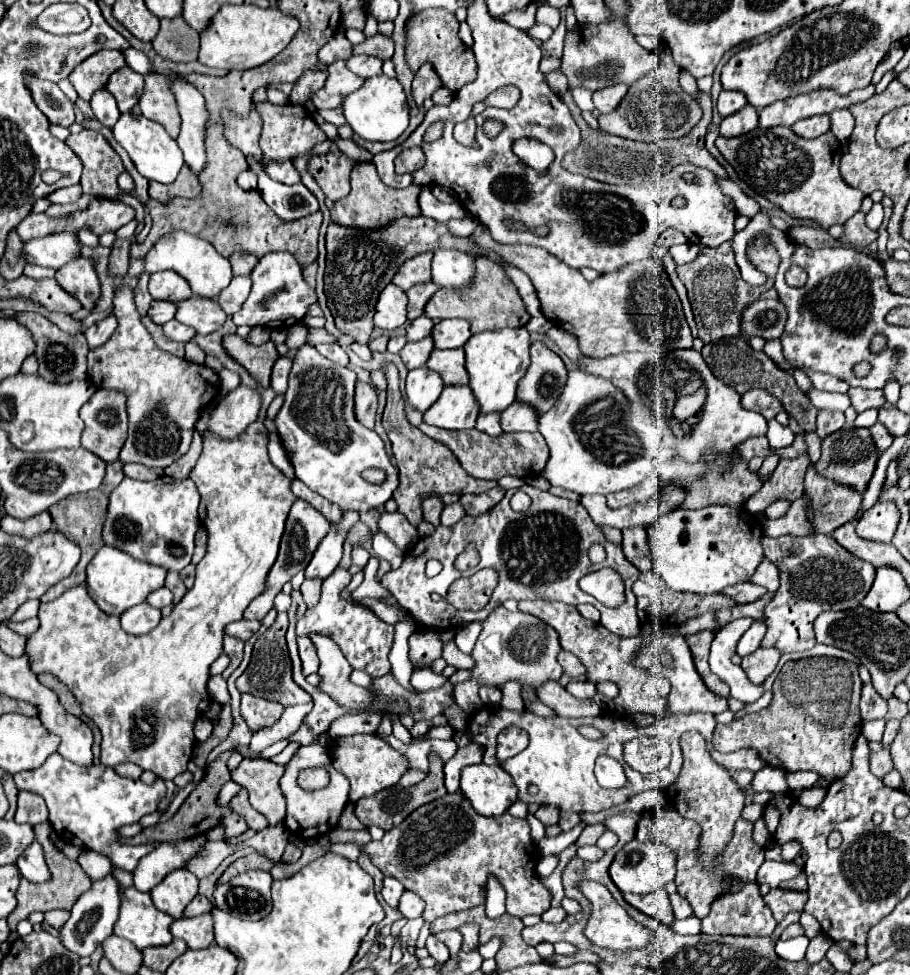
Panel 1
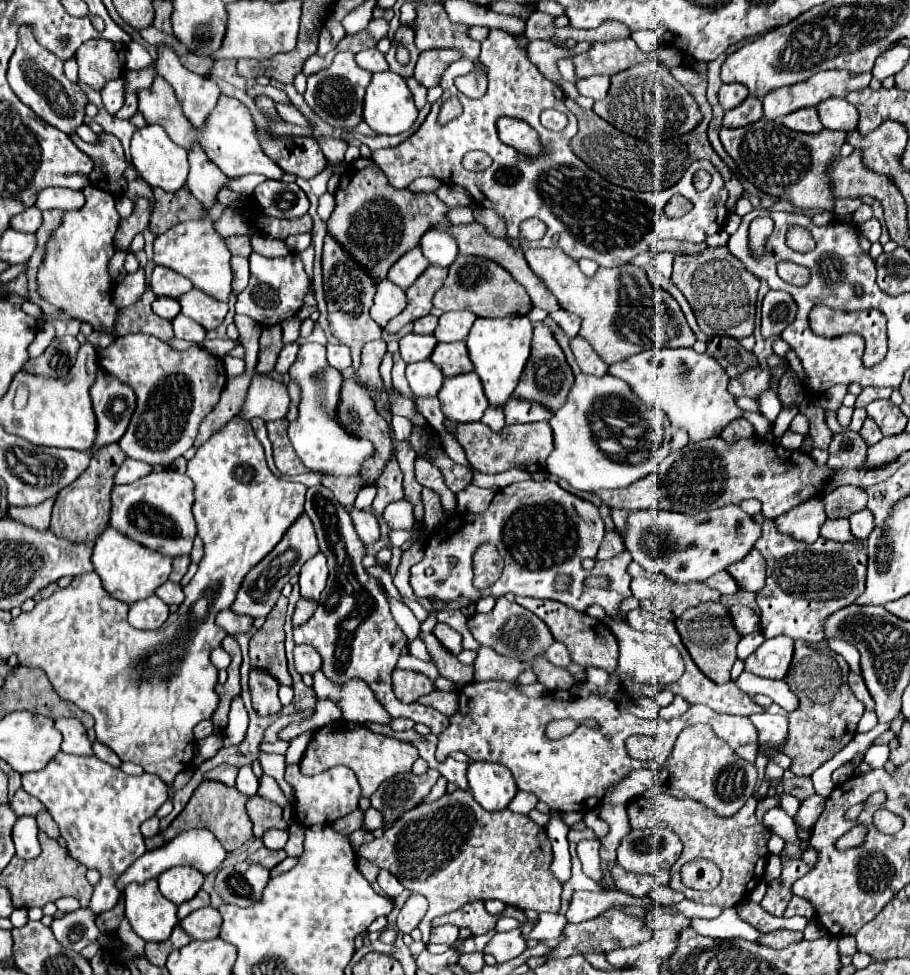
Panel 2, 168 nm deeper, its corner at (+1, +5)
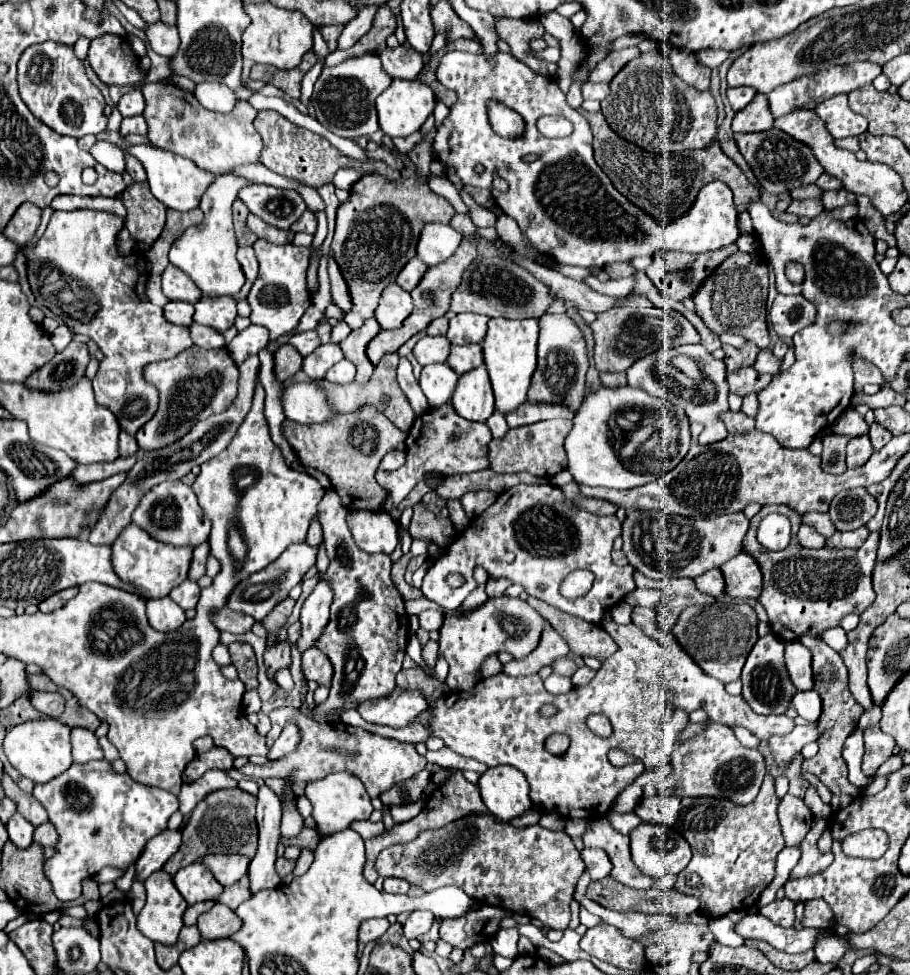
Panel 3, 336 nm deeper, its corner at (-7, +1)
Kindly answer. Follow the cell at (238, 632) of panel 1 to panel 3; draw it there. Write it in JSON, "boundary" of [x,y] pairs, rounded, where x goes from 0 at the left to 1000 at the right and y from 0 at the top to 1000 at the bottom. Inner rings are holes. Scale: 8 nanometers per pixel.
{"boundary":[[[244,625],[235,629],[233,637],[242,647],[251,647],[251,649],[273,649],[279,641],[279,635],[275,631],[259,629],[255,625]]]}

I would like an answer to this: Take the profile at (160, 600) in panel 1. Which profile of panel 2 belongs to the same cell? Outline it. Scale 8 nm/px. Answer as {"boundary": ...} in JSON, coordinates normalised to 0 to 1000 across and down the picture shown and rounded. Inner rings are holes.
{"boundary":[[[182,596],[180,600],[176,600],[176,602],[171,604],[171,610],[174,610],[180,618],[185,618],[185,621],[189,621],[189,618],[198,621],[198,618],[202,616],[202,606],[200,606],[200,602],[198,602],[196,598],[189,598],[189,596]]]}

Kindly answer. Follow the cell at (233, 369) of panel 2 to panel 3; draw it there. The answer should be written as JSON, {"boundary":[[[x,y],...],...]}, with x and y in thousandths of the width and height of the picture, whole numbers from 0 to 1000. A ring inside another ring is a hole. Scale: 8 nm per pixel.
{"boundary":[[[275,333],[264,339],[251,354],[251,362],[259,374],[266,374],[275,364],[281,364],[288,358],[288,350],[295,348],[295,339],[286,333]]]}

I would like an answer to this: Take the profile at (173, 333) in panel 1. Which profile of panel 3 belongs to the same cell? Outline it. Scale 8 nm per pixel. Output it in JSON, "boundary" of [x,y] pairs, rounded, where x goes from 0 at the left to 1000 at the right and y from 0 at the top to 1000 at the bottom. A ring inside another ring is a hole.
{"boundary":[[[211,331],[209,333],[209,346],[211,346],[213,354],[224,356],[224,358],[242,358],[242,356],[246,356],[246,346],[240,339],[235,339],[233,335]]]}

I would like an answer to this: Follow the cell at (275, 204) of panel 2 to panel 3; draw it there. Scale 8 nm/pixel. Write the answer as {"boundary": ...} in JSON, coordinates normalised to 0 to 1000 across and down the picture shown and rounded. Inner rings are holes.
{"boundary":[[[275,190],[262,198],[275,218],[305,235],[319,235],[336,216],[336,208],[323,194],[305,194],[299,190]]]}

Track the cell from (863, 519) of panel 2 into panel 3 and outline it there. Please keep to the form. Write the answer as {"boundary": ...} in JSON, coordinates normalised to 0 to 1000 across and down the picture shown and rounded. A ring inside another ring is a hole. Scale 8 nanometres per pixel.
{"boundary":[[[947,538],[938,545],[927,545],[927,547],[921,545],[921,549],[916,549],[914,553],[908,555],[908,561],[945,561],[954,549],[956,549],[956,545],[952,543],[952,538]]]}

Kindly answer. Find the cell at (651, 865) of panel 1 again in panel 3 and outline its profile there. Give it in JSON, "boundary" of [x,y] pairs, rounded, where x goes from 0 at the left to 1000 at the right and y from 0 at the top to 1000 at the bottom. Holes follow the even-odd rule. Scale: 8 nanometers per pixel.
{"boundary":[[[703,844],[695,854],[692,854],[692,873],[695,873],[695,883],[699,885],[699,889],[712,897],[712,899],[727,899],[732,895],[747,895],[760,881],[758,875],[758,867],[754,865],[754,861],[736,850],[736,848],[727,848],[727,846],[714,846],[714,844]]]}

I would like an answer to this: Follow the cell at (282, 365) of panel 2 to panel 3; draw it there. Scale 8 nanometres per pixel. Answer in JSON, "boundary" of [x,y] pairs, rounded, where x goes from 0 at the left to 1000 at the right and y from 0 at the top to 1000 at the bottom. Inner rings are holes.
{"boundary":[[[334,339],[334,342],[323,344],[323,346],[319,348],[319,352],[327,358],[327,362],[330,362],[332,366],[336,366],[336,364],[341,364],[341,362],[352,354],[352,348],[349,348],[347,339]]]}

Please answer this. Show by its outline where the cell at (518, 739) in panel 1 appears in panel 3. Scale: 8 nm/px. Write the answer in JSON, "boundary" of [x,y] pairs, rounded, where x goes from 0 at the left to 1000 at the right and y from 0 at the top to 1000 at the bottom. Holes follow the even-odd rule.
{"boundary":[[[547,785],[532,791],[525,807],[532,826],[549,842],[560,842],[585,828],[578,797],[560,785]]]}

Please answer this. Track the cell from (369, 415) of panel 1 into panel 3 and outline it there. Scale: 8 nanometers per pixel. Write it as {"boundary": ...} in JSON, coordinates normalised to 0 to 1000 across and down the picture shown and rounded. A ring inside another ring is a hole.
{"boundary":[[[404,415],[391,419],[382,426],[367,426],[365,430],[354,432],[354,434],[345,434],[345,436],[330,436],[330,434],[312,432],[310,444],[332,477],[345,479],[345,481],[354,483],[356,487],[360,487],[360,491],[365,493],[365,499],[371,504],[380,522],[402,522],[402,524],[418,522],[418,516],[404,516],[404,514],[422,514],[424,512],[422,499],[418,499],[413,493],[413,481],[415,481],[420,469],[433,461],[429,461],[424,454],[420,454],[415,450],[442,450],[442,452],[446,452],[446,446],[448,446],[446,442],[433,438],[418,422],[411,422],[411,417],[404,417]]]}

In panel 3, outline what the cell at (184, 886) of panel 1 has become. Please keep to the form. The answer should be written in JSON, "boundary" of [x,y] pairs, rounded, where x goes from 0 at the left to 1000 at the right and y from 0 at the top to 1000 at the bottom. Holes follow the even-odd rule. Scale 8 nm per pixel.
{"boundary":[[[211,885],[207,889],[200,889],[191,897],[191,908],[207,928],[229,924],[229,922],[240,922],[240,918],[246,912],[235,902],[235,897],[231,897],[231,893],[220,885]]]}

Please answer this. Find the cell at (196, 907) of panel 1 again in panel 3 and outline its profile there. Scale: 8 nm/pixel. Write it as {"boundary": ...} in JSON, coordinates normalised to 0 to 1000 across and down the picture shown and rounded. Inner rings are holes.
{"boundary":[[[222,924],[222,926],[209,928],[209,930],[204,932],[204,936],[202,936],[202,949],[215,949],[218,941],[220,941],[224,934],[233,932],[233,928],[235,928],[235,926],[237,926],[237,924]]]}

